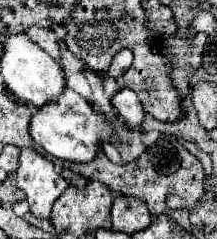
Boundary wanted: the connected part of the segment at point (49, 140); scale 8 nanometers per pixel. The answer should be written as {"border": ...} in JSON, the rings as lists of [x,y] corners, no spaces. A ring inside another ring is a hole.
{"border":[[[67,88],[57,102],[49,102],[39,108],[39,112],[31,118],[29,134],[33,136],[35,144],[41,146],[51,156],[67,162],[85,164],[91,162],[93,156],[101,152],[103,144],[113,142],[115,130],[103,112],[97,112],[83,96]]]}

